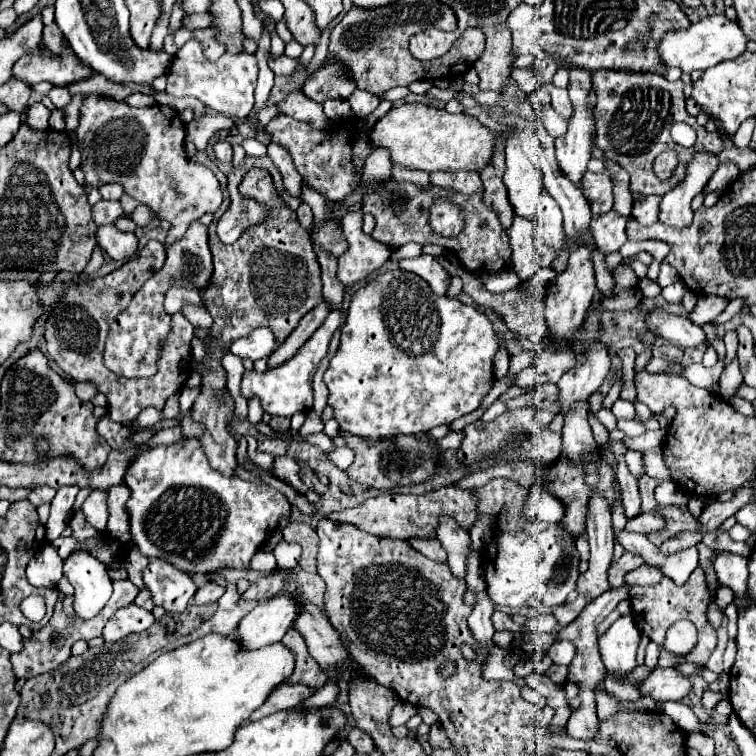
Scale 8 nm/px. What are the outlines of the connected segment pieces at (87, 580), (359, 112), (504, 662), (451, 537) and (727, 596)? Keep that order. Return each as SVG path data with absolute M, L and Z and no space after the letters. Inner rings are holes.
M74 551L64 559L64 575L74 587L74 609L82 619L94 617L110 599L108 569L90 551Z
M356 89L348 99L348 103L352 107L352 113L356 117L368 117L380 105L380 101L382 101L382 97L372 95L372 93L364 93L360 89Z
M494 649L492 655L488 657L488 663L482 669L484 679L508 679L508 681L518 681L514 675L514 667L520 661L518 655L512 655L508 649Z
M444 517L436 525L436 537L440 539L442 547L448 553L448 565L450 565L452 573L456 577L464 579L466 553L468 553L468 545L470 545L468 531L464 531L464 527L460 527L460 523L456 523L456 519Z
M720 585L718 591L716 591L716 603L718 603L718 607L722 609L722 607L730 605L732 601L734 601L734 591L730 587L726 587L726 585Z

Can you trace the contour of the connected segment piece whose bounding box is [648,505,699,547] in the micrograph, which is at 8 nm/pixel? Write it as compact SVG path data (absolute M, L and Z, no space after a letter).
M656 505L654 512L663 515L666 520L666 526L662 531L648 535L650 541L657 547L678 533L699 529L699 520L690 514L688 507L661 507Z

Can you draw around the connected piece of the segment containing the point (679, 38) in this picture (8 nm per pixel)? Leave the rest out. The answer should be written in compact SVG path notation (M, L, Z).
M708 15L702 21L694 23L688 31L672 31L660 43L660 59L668 67L680 67L684 73L692 73L694 69L708 69L720 61L736 59L746 51L748 39L742 33L738 21L730 21L726 15Z

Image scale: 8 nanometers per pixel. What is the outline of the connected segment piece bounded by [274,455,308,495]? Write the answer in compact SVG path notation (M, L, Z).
M282 455L282 457L278 457L278 459L274 461L274 475L280 477L282 481L290 483L300 495L304 495L304 493L308 491L308 487L302 483L302 473L300 473L300 471L302 471L300 465L298 465L292 457Z

